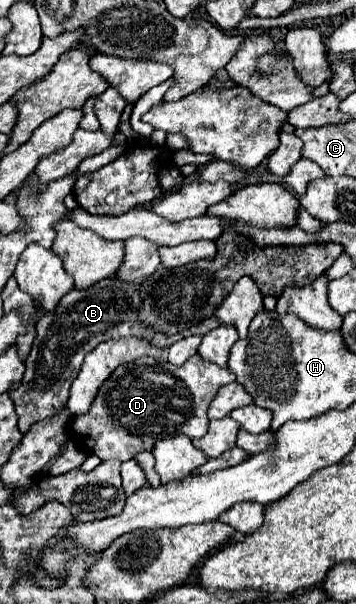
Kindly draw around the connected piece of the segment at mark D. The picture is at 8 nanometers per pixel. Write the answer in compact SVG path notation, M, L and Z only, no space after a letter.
M193 355L181 367L167 361L155 361L141 357L133 363L125 363L99 389L91 411L71 421L71 433L75 443L105 459L129 461L141 451L153 451L155 441L161 437L187 435L199 439L207 433L207 407L217 395L219 387L235 381L229 369L221 369L215 363L205 361L201 355Z

